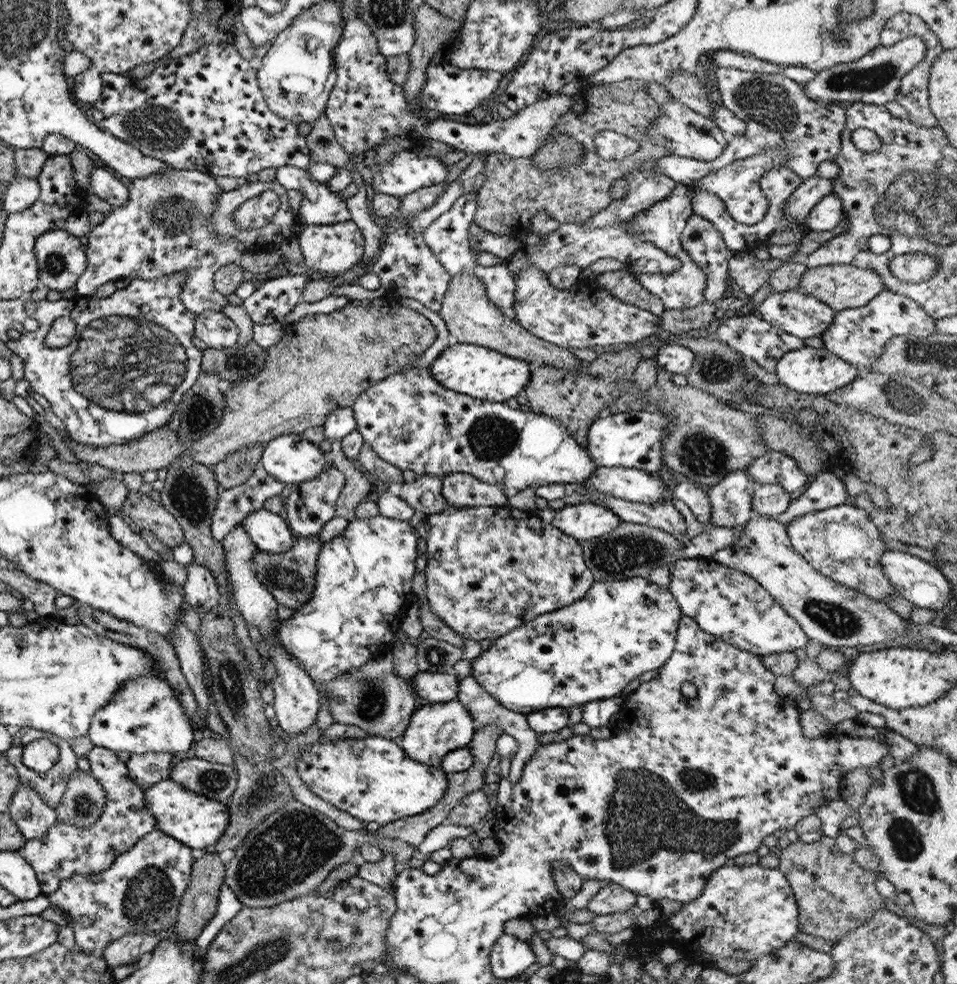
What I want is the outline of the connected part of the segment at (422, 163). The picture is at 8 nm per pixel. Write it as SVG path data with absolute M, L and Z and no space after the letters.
M410 149L394 154L390 162L377 165L378 170L372 176L372 186L375 193L381 193L402 200L408 194L431 185L443 183L448 176L448 170L439 159L440 156L420 156Z

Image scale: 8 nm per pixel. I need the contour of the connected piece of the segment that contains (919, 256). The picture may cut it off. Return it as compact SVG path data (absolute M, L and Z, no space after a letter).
M928 253L901 254L888 261L888 268L896 278L912 283L930 280L940 265L941 260Z

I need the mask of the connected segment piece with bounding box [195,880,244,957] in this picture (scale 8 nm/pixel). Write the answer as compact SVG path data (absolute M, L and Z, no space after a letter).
M223 880L223 885L220 887L216 914L204 926L202 934L195 940L195 957L202 957L206 954L214 937L243 907L243 904L236 898L232 889Z

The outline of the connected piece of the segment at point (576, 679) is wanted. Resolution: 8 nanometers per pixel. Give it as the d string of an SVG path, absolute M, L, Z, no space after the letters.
M634 577L614 581L596 580L593 582L590 590L580 600L575 600L571 605L563 606L558 610L553 610L551 613L541 614L539 617L533 618L530 622L524 623L522 626L512 629L508 634L497 638L488 650L483 651L474 662L471 662L472 677L501 706L508 708L508 710L524 714L525 716L530 712L540 711L550 707L569 709L575 706L582 707L584 704L592 701L608 698L619 699L622 696L622 690L630 682L638 679L640 675L646 672L660 669L668 661L675 648L677 628L682 617L683 614L673 594L667 587L658 586L655 582L652 582L649 577Z

